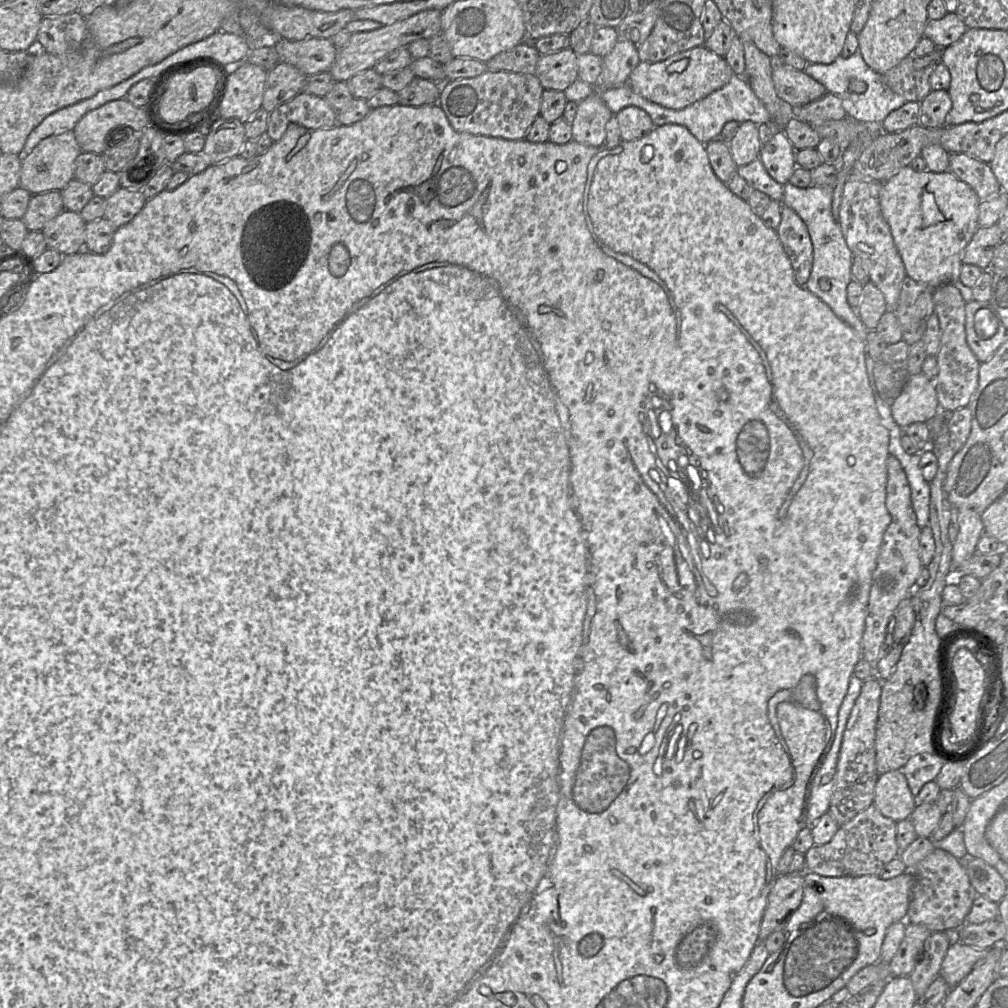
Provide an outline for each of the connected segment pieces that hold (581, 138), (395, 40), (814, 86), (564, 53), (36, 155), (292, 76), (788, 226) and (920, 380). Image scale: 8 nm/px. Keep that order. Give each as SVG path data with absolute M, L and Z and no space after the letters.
M601 89L578 102L576 116L571 123L572 140L593 147L603 146L606 123L614 114L601 97Z
M436 9L424 10L404 20L380 28L353 33L349 42L341 49L329 72L335 82L347 82L354 75L374 66L387 54L419 39L430 39L442 31L442 11Z
M773 62L772 80L778 97L789 108L800 107L827 93L822 84L782 63Z
M571 47L541 55L534 74L544 89L564 91L578 79L577 57Z
M73 130L44 138L27 156L22 156L20 185L18 187L23 187L32 195L51 190L61 191L74 179L75 161L81 152Z
M279 62L268 71L262 108L272 112L279 105L304 91L307 76L295 66Z
M782 205L781 221L776 231L791 261L795 281L805 286L813 265L813 246L807 226L792 208Z
M924 373L909 375L891 406L894 421L903 429L912 423L929 422L940 410L933 380Z

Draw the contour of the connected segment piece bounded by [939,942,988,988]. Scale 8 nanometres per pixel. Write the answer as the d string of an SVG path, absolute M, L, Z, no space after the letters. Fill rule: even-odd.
M960 942L951 944L941 963L939 976L953 988L985 958L987 953L988 949L972 948Z

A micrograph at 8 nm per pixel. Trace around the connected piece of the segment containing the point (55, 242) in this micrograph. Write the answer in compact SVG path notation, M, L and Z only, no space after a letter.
M64 209L42 229L47 247L62 255L85 249L86 223L80 213Z

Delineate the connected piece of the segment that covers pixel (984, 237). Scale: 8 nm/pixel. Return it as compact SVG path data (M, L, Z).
M998 224L991 227L979 227L964 249L962 263L976 265L982 270L989 270L994 251L1002 240L1003 232Z

